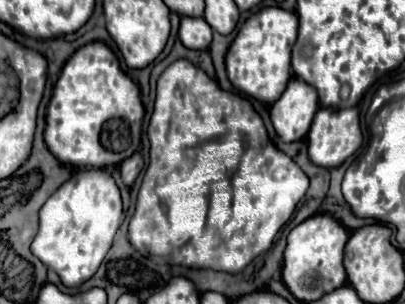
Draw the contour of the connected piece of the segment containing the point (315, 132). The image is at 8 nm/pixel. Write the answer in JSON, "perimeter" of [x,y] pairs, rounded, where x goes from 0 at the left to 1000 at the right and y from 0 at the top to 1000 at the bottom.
{"perimeter":[[[793,352],[773,391],[773,411],[758,444],[763,464],[763,523],[788,549],[837,549],[852,536],[857,516],[867,516],[896,470],[896,438],[886,411],[886,365],[881,352],[867,359],[837,359],[837,352]]]}

